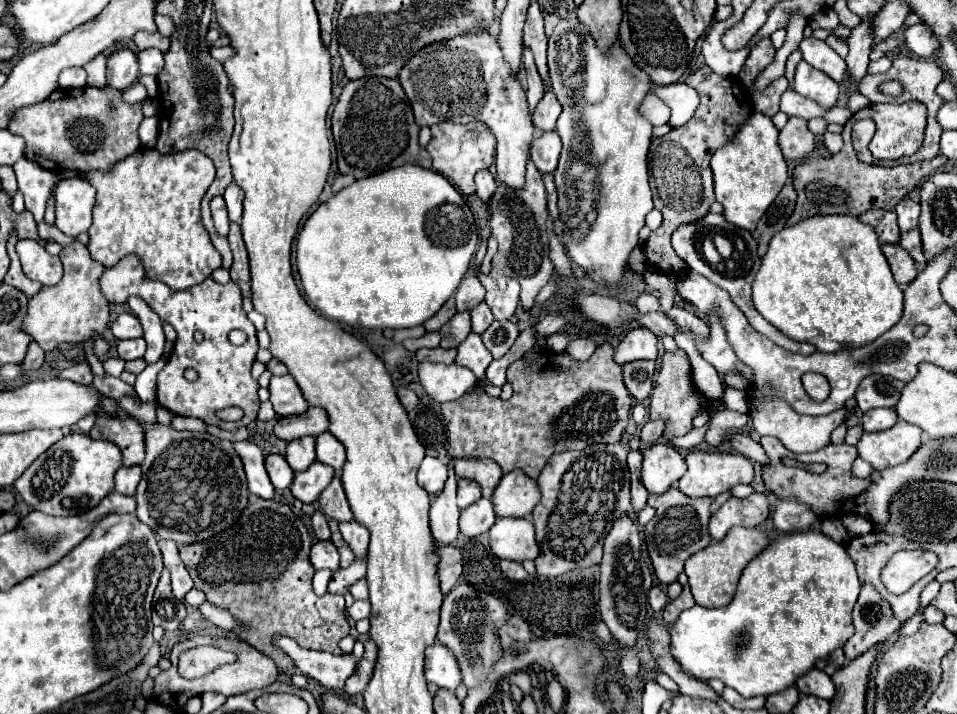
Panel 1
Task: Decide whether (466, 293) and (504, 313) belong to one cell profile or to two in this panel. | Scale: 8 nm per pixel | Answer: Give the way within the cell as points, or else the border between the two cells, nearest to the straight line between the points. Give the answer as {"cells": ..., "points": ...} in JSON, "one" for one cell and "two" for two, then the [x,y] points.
{"cells":"two","points":[[476,274],[479,277],[481,284],[483,284],[483,286],[485,287],[485,301]]}

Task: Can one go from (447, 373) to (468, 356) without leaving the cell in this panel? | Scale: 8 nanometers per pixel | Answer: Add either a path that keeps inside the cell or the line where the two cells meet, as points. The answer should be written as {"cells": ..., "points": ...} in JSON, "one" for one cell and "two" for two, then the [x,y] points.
{"cells":"two","points":[[455,363],[459,364],[459,366],[466,366],[467,368],[469,368],[475,374],[479,383]]}

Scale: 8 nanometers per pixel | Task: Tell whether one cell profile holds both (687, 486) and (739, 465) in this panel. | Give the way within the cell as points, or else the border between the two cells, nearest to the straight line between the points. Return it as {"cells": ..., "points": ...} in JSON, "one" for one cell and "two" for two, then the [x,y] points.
{"cells":"one","points":[[712,475]]}

